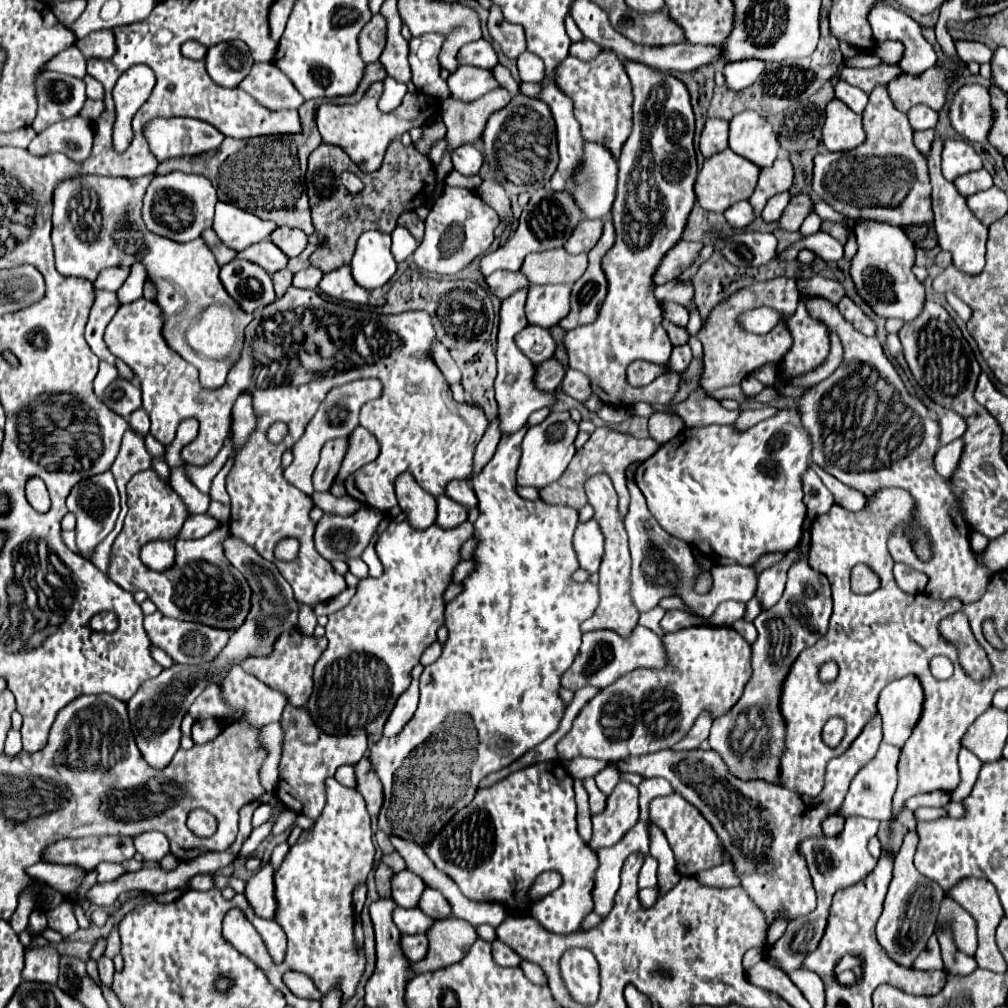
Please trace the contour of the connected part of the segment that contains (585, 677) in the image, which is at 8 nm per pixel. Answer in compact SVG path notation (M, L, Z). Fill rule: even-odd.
M641 625L635 627L633 633L625 639L619 637L617 633L611 633L611 631L589 631L589 633L583 633L583 645L577 653L577 659L563 675L561 685L565 689L571 689L571 691L577 691L577 689L587 687L587 685L603 689L637 667L665 669L667 665L669 665L669 659L667 659L661 637L651 633L649 629L645 629Z

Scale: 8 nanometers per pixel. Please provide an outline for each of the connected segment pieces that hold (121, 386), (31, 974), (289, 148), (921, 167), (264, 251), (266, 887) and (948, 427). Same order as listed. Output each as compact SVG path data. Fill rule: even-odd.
M119 379L101 399L111 411L115 411L121 417L129 417L135 409L141 407L141 389L133 385L131 381Z
M31 947L25 951L23 979L35 983L57 983L59 977L59 953L47 947Z
M309 99L299 107L299 115L303 121L303 133L299 133L299 137L225 137L221 147L211 153L201 153L195 157L177 157L159 163L157 175L167 175L173 171L203 175L215 185L219 201L231 203L261 219L269 219L279 227L297 227L307 235L313 235L315 227L311 223L309 197L305 193L303 181L307 171L307 157L321 145L321 135L315 129L315 111L319 103L319 99Z
M879 85L869 95L869 103L863 111L863 127L867 133L865 145L841 153L821 153L815 157L813 169L813 195L829 203L849 219L877 217L879 221L911 227L927 225L927 237L915 243L921 249L937 247L937 235L933 229L931 209L931 183L927 171L927 159L913 143L913 127L905 113L899 113L887 97L887 87Z
M263 239L263 241L251 245L249 249L239 251L237 257L261 265L269 275L273 275L275 271L285 269L287 263L289 263L289 257L277 245L273 245L271 239Z
M267 863L261 867L253 877L247 879L245 883L245 897L251 903L253 911L263 917L263 919L273 919L275 917L275 885L273 885L273 869Z
M941 407L937 415L939 415L939 423L941 423L941 445L947 445L947 443L963 437L967 423L959 413Z

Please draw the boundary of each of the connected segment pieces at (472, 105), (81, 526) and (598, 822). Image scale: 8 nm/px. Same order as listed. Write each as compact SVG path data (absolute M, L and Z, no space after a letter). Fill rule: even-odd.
M495 87L491 93L479 97L477 101L463 103L455 97L449 97L441 105L441 119L447 127L449 149L455 149L463 143L479 143L479 137L485 129L487 117L511 101L511 95L505 87Z
M111 471L79 481L79 485L75 485L67 497L67 509L77 517L77 545L81 555L89 559L95 545L115 527L115 519L119 515L119 491Z
M619 783L607 797L607 809L593 815L591 849L615 845L639 819L639 791L631 783Z

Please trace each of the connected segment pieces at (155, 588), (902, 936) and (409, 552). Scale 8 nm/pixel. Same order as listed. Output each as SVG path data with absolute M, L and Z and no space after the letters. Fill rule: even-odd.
M147 469L147 471L141 471L141 473L137 473L137 475L133 475L133 477L131 477L131 481L129 481L129 483L127 483L127 497L129 497L129 513L127 513L127 517L125 517L125 525L123 525L123 531L121 531L121 533L119 533L119 535L117 535L117 539L115 539L115 543L113 543L113 547L111 547L111 559L109 559L109 569L107 569L107 575L109 575L109 579L113 579L113 581L115 581L115 583L117 583L117 585L121 585L121 587L123 587L123 589L125 589L125 591L131 591L131 593L135 593L135 591L145 591L145 593L147 593L147 595L149 595L149 599L153 599L153 603L155 603L155 605L157 605L157 609L159 609L159 611L161 611L161 613L163 613L163 615L167 615L167 617L173 617L173 619L179 619L179 621L193 621L193 623L201 623L201 625L209 625L209 627L217 627L217 629L237 629L237 627L241 627L241 625L243 625L243 621L245 621L245 617L247 617L247 613L249 613L249 609L251 609L251 587L249 587L249 583L247 583L247 579L245 579L245 577L243 577L243 575L241 575L241 573L239 573L239 571L237 571L237 569L235 569L235 567L233 567L233 565L231 565L231 563L229 563L229 561L227 561L227 557L225 557L225 553L223 553L223 541L225 541L225 539L227 539L227 537L229 537L229 529L227 529L227 527L219 527L219 529L215 529L215 531L213 531L213 533L211 533L211 535L207 535L207 537L201 537L201 539L193 539L193 541L185 541L185 539L179 539L179 537L177 537L177 535L179 535L179 531L181 531L181 527L183 527L183 523L185 523L185 519L187 519L187 517L189 517L189 511L187 511L187 505L185 505L185 503L183 503L183 499L181 499L181 497L179 497L179 495L177 495L177 493L175 493L175 491L173 491L173 487L171 487L171 485L169 485L169 483L167 483L167 481L165 481L165 479L161 479L161 477L159 477L159 475L157 475L157 473L155 473L155 471L153 471L153 469ZM173 537L177 537L177 541L175 541L175 547L177 547L177 559L175 559L175 565L173 565L173 567L171 567L171 569L169 569L169 571L163 571L163 573L155 573L155 571L151 571L151 569L147 569L147 567L145 567L145 565L143 565L143 563L141 563L141 559L139 559L139 551L141 551L141 545L145 545L145 543L147 543L147 541L149 541L149 539L173 539Z
M903 809L898 817L900 823L907 826L908 832L895 856L893 877L885 897L885 909L877 923L877 941L889 953L893 961L899 961L899 965L911 967L915 957L925 949L927 939L935 931L939 905L945 897L945 891L935 881L919 875L914 866L913 859L919 842L916 832L917 819L914 813L907 813L907 809ZM907 911L909 911L909 929L903 929L903 925L907 923Z
M391 521L379 535L375 551L383 563L385 573L379 579L361 579L355 597L347 607L329 615L325 635L329 639L319 665L313 673L313 693L307 709L315 723L331 735L355 735L355 733L383 733L383 725L389 719L399 695L411 683L411 669L419 663L423 651L437 641L437 629L445 625L445 591L453 581L453 569L461 561L461 545L473 537L473 525L463 523L455 529L441 529L431 525L427 529L411 529L409 521Z

